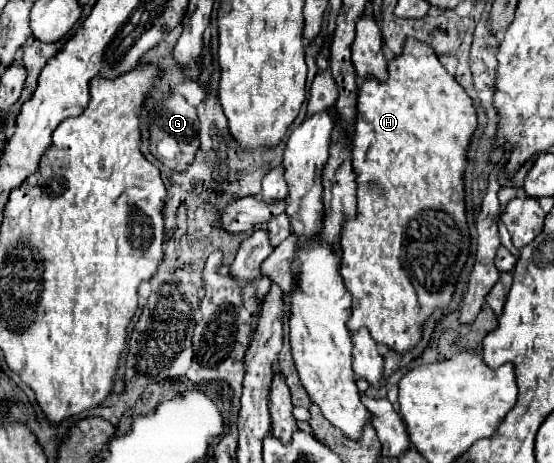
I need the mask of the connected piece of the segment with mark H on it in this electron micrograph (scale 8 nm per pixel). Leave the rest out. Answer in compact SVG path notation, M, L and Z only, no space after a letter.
M414 38L406 40L404 54L396 60L388 62L388 82L380 84L378 80L364 80L358 90L358 118L354 128L354 148L352 148L352 164L356 172L356 184L358 184L358 210L356 218L344 224L342 230L342 264L340 274L344 278L344 284L348 292L352 294L352 316L348 330L356 332L360 328L368 328L372 338L378 344L388 346L394 352L410 352L418 346L424 334L424 324L430 318L430 314L438 308L448 308L454 292L456 282L468 262L470 256L470 230L466 222L466 204L464 204L464 170L466 170L466 154L470 148L470 140L474 130L478 128L478 110L474 106L474 100L466 94L466 90L456 82L456 78L444 68L438 54L424 42L418 42Z

